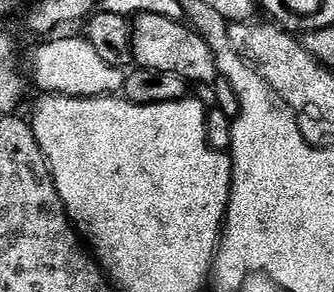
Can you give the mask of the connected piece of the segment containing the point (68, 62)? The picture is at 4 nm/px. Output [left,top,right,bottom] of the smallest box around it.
[33,36,126,96]

